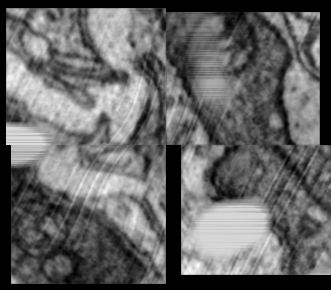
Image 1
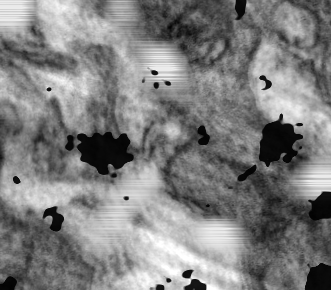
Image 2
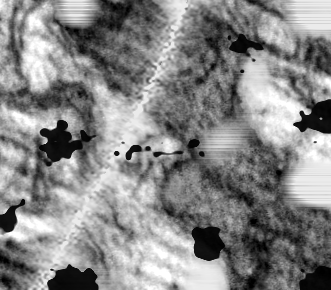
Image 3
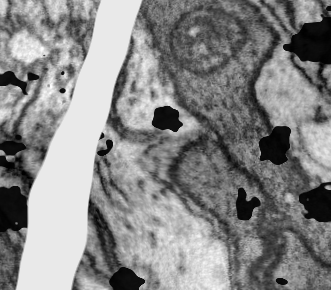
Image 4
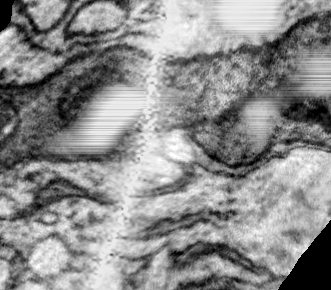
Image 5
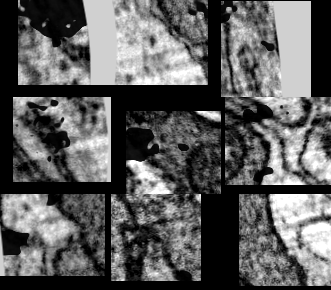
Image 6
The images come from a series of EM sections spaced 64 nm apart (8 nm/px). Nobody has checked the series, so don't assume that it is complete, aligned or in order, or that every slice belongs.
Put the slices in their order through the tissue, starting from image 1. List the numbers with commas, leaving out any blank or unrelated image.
1, 2, 3, 4, 5, 6

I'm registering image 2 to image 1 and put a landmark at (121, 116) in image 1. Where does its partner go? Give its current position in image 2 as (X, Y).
(69, 103)

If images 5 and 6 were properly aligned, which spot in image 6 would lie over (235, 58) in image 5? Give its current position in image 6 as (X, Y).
(294, 266)

